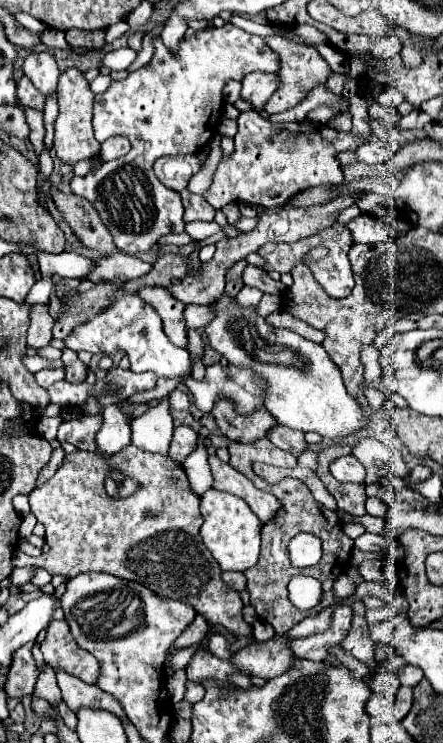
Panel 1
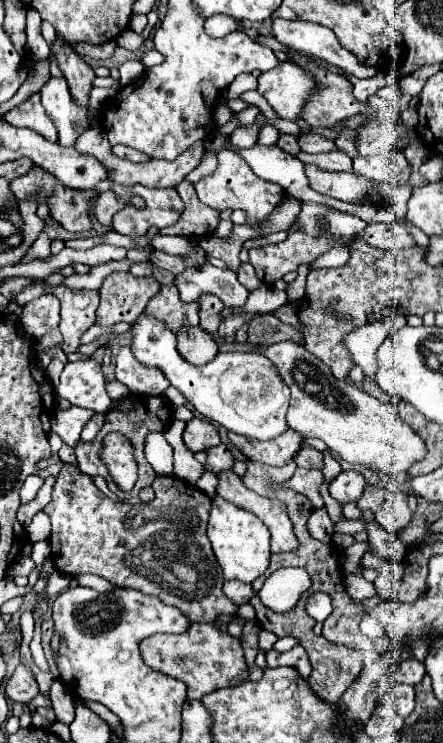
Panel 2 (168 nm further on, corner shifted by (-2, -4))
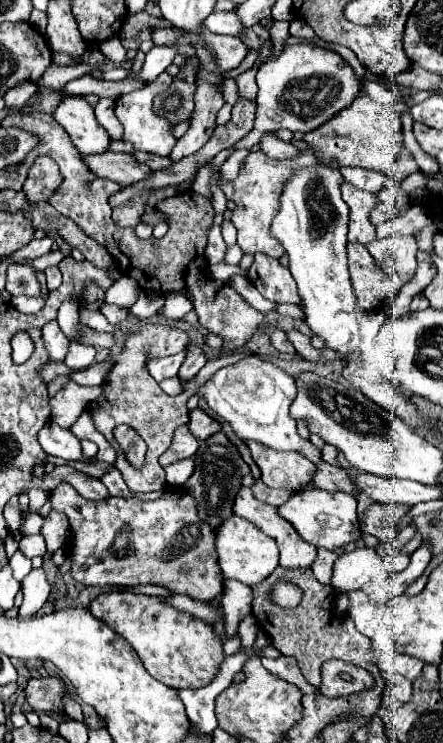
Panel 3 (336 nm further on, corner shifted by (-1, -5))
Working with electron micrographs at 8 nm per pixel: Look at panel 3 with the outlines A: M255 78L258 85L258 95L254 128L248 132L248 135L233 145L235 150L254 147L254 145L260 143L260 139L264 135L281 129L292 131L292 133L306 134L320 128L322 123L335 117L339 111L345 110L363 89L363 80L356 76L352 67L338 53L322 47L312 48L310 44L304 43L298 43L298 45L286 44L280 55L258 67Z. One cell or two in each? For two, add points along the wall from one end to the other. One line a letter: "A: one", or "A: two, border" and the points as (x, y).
A: one

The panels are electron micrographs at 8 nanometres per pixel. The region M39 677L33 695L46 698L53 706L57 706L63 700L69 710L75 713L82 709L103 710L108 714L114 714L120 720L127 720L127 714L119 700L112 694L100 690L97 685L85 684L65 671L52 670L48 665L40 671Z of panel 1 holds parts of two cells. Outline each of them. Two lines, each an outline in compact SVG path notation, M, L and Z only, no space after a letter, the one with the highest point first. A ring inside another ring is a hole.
M46 665L44 669L40 671L39 677L33 695L40 698L46 698L46 700L49 700L53 706L57 706L63 698L57 683L56 671Z
M56 671L56 678L63 702L69 710L75 713L82 709L103 710L108 714L114 714L120 720L127 720L127 714L119 700L112 694L100 690L97 685L85 684L65 671Z

